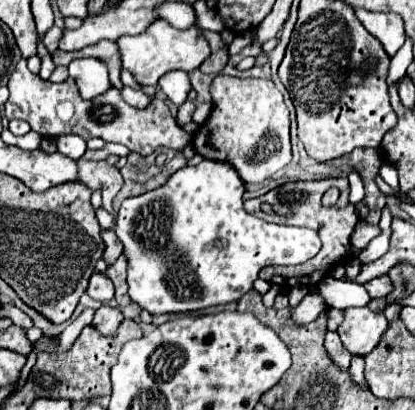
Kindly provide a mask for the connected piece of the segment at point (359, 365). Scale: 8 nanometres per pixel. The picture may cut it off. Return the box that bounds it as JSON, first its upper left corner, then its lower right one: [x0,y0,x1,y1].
[349,357,369,391]

